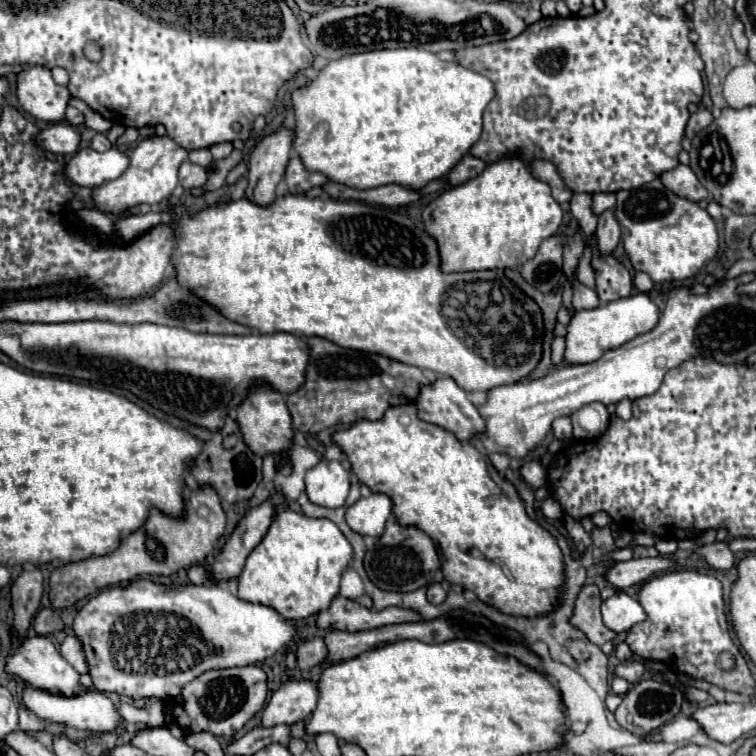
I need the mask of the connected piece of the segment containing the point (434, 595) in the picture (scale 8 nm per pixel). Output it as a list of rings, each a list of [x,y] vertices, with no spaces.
[[[434,583],[434,585],[428,587],[428,601],[430,601],[430,603],[440,605],[444,599],[446,599],[446,591],[444,591],[438,583]]]

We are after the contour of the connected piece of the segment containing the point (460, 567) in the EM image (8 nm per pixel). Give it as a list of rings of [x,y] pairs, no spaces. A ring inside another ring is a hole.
[[[414,403],[390,407],[378,421],[356,421],[352,427],[336,431],[332,441],[348,457],[360,483],[372,493],[384,493],[392,499],[392,513],[402,527],[418,527],[434,539],[444,557],[442,573],[446,581],[474,591],[480,601],[508,615],[540,615],[540,611],[552,607],[552,599],[564,583],[562,551],[556,539],[526,515],[516,489],[500,479],[494,469],[488,471],[488,457],[478,445],[462,443],[450,431],[424,423],[418,419]],[[492,559],[500,559],[504,569],[496,567]]]

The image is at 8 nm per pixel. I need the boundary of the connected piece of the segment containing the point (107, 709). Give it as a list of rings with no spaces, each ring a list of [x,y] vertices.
[[[24,683],[22,699],[24,699],[24,707],[30,713],[34,713],[38,719],[44,719],[48,723],[66,725],[72,729],[82,729],[82,731],[92,731],[92,733],[110,733],[112,729],[124,723],[124,717],[118,711],[120,703],[116,701],[116,697],[112,697],[110,693],[96,691],[96,689],[86,689],[76,695],[60,695],[60,693],[50,693],[50,691],[36,689]]]

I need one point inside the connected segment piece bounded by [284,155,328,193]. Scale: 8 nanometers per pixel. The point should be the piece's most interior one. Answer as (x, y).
(297, 175)

